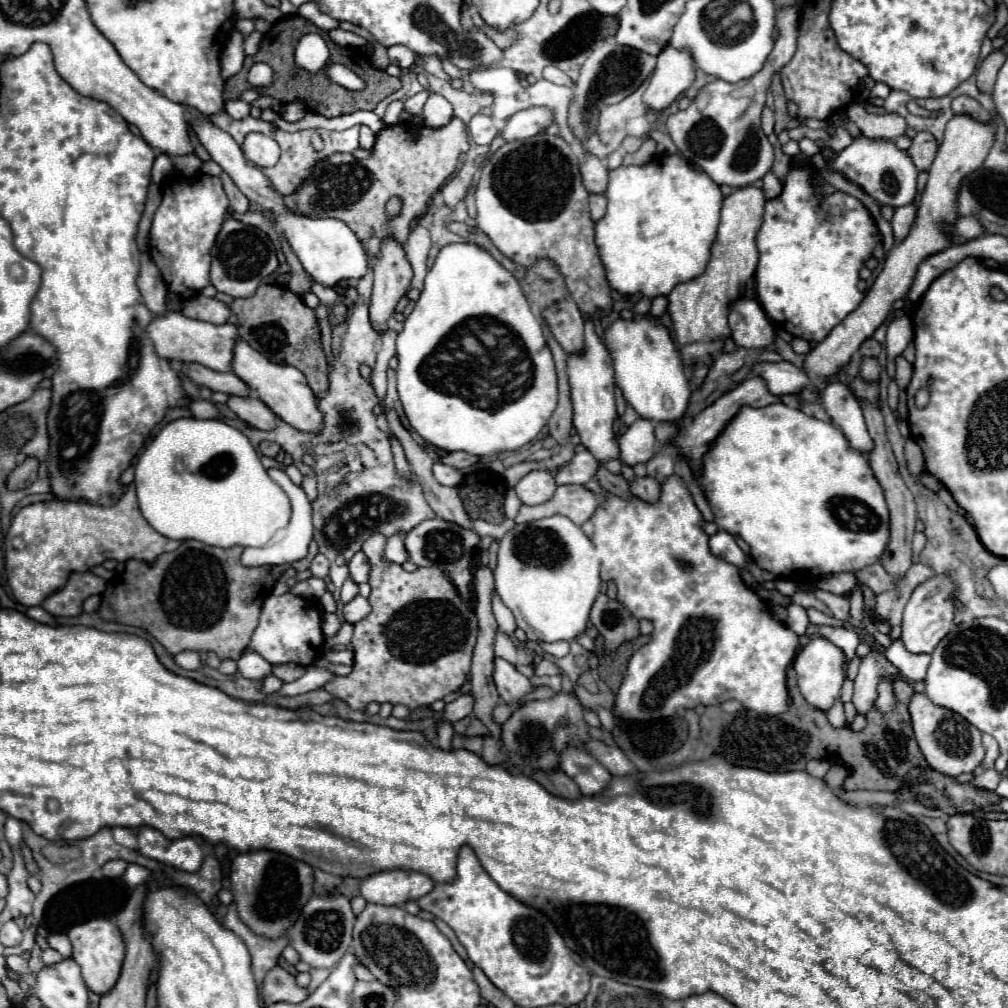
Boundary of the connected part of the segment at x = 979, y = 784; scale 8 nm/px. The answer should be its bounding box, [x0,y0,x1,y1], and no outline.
[971,770,999,792]

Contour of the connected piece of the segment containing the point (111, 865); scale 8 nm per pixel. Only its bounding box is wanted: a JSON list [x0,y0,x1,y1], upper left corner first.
[103,860,127,878]

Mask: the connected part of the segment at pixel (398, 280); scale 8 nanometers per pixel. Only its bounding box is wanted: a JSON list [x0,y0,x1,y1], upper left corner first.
[369,240,413,332]

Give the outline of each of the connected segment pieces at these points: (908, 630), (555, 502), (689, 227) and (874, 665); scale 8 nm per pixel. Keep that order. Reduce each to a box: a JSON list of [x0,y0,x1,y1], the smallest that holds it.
[[901,576,955,654],[515,484,605,526],[595,154,723,298],[851,652,899,716]]

